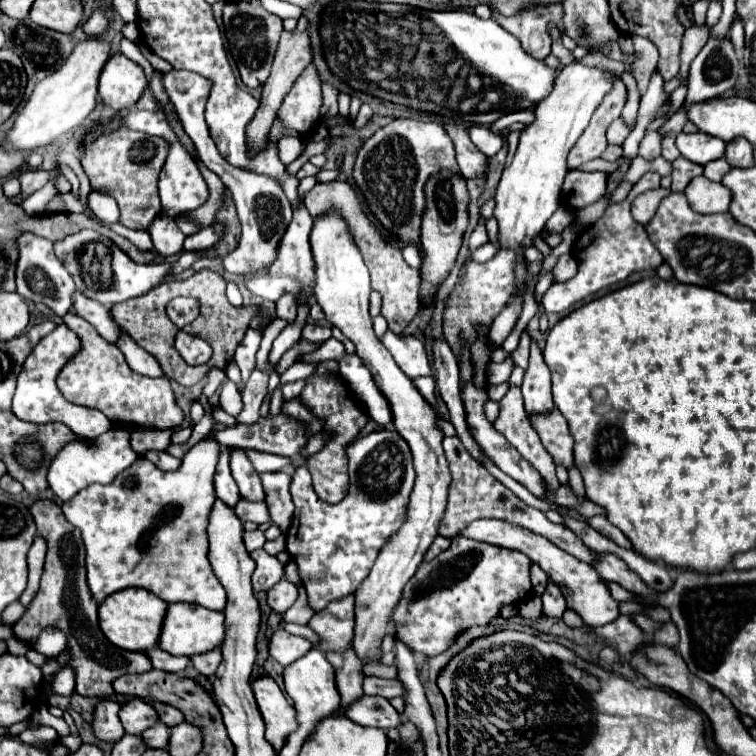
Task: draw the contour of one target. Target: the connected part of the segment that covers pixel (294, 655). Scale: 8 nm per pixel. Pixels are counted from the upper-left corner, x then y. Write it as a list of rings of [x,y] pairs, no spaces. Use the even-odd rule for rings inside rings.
[[[278,629],[272,639],[270,639],[270,655],[282,665],[290,665],[296,659],[300,659],[302,655],[306,655],[314,645],[306,639],[306,637],[298,637],[298,635],[290,635],[284,629]]]

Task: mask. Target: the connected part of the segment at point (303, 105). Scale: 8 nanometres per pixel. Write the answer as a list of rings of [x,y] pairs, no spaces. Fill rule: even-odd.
[[[308,65],[304,73],[296,79],[292,91],[286,95],[278,115],[288,129],[294,129],[298,135],[306,135],[316,125],[322,105],[320,77],[316,75],[314,65]]]

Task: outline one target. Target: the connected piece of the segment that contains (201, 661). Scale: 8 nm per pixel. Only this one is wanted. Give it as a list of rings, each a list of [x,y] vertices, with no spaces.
[[[214,649],[214,651],[210,651],[210,653],[196,655],[196,657],[192,657],[190,661],[192,661],[192,665],[194,665],[202,675],[214,675],[216,669],[218,669],[218,665],[220,665],[220,661],[222,661],[222,653],[220,653],[220,649]]]

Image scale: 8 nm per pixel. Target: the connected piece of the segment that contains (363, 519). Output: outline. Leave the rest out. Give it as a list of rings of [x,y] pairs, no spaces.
[[[392,429],[372,431],[372,433],[356,439],[348,447],[348,461],[350,461],[348,463],[350,465],[350,491],[338,505],[324,503],[316,495],[316,491],[312,489],[312,477],[310,477],[306,465],[296,467],[296,473],[294,473],[292,485],[290,485],[296,511],[294,511],[292,523],[286,533],[286,551],[298,565],[300,579],[308,593],[308,603],[314,607],[314,611],[322,611],[334,599],[352,595],[358,589],[358,585],[364,581],[364,577],[368,577],[380,549],[388,543],[388,539],[406,521],[408,501],[410,501],[410,493],[414,487],[414,479],[416,479],[410,447]]]

